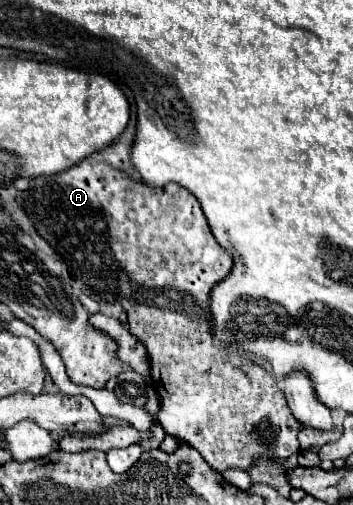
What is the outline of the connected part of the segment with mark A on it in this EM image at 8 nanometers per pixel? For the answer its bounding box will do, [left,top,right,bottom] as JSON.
[18,154,300,474]

